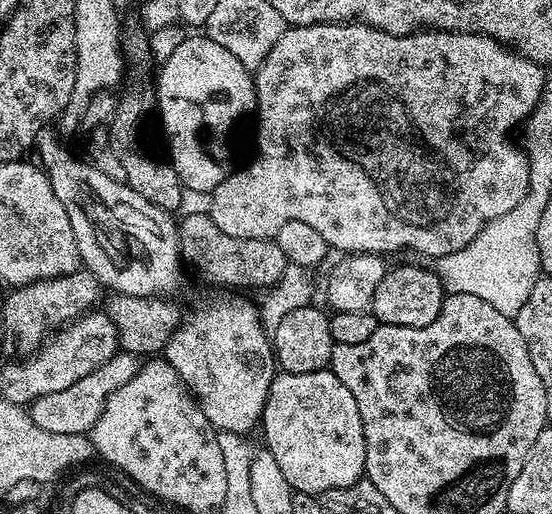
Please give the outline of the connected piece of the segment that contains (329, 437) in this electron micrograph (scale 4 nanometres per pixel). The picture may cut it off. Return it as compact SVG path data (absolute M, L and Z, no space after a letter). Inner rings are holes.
M326 368L315 372L274 373L273 383L267 392L267 404L261 413L260 433L265 433L264 449L275 456L287 484L298 494L318 496L335 488L347 488L365 478L365 437L363 420L359 420L359 408L355 396L347 392L343 380Z

